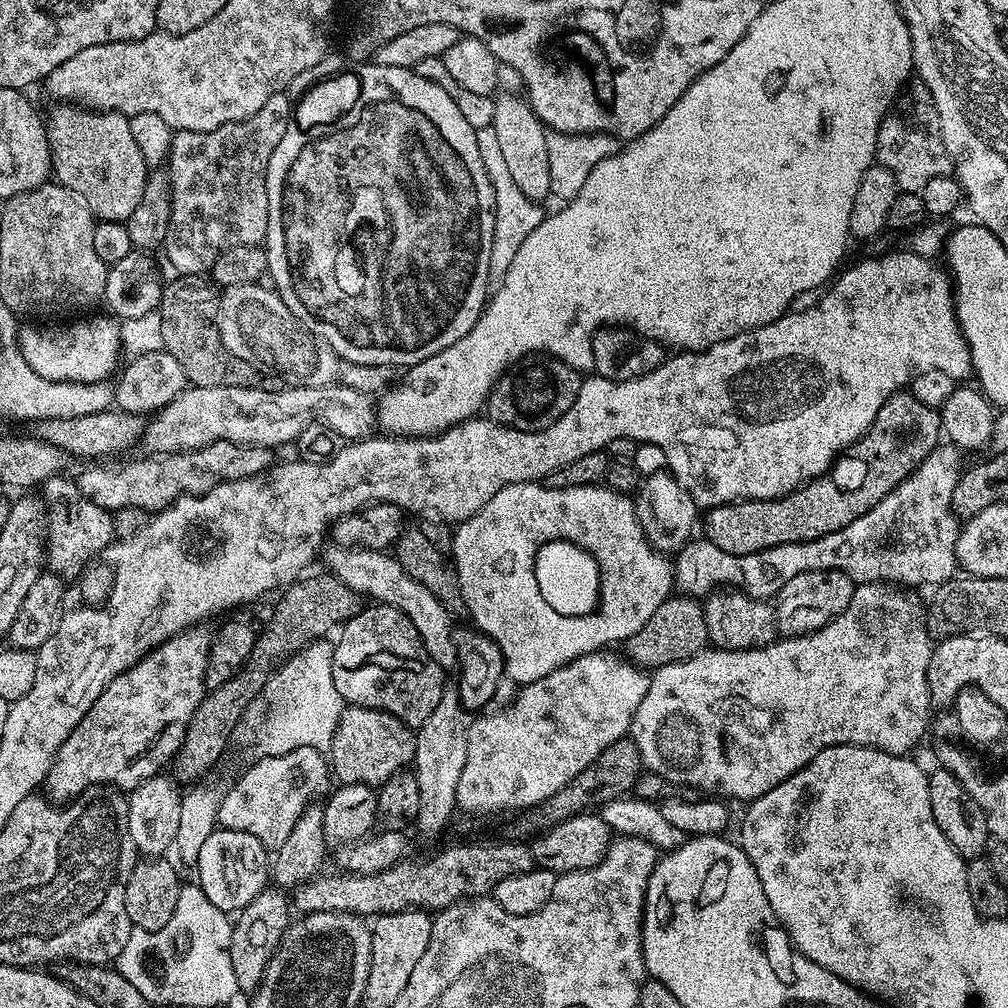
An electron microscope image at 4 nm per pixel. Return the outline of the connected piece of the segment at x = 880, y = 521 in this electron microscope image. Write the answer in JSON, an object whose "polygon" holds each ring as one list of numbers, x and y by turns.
{"polygon":[[937,444,901,484,887,489,873,508,865,507,842,530,834,530,817,540,783,544,750,554,726,554,726,550,718,550,718,546,709,540,689,539,674,556,672,579,675,591,704,598,725,588,768,602,780,593,790,578,810,570,831,568,845,572,857,584,887,582,912,590,919,584,945,584,958,572,956,543,962,524,952,509,952,499,962,471,960,456,961,449,955,444]]}

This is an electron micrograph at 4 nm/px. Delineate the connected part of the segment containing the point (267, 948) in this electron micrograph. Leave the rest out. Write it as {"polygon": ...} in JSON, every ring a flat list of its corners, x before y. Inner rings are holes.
{"polygon":[[267,887,242,908,233,921,230,960,237,989,245,994,254,992,265,974,270,958,280,947,281,938,290,923,290,904,283,891]]}

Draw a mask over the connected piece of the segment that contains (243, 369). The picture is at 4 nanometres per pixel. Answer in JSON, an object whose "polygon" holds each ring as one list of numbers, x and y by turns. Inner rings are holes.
{"polygon":[[180,276,172,278,176,280,167,281,164,284,164,293,160,299,158,311,161,314,162,342,163,351,174,354,178,358,179,365,186,374,189,385,192,386,234,386,235,384,244,384,246,378,244,375,250,372,249,365,241,364,229,354,222,338,216,329,214,319,214,292,212,296,213,285,204,278,193,278,191,276]]}

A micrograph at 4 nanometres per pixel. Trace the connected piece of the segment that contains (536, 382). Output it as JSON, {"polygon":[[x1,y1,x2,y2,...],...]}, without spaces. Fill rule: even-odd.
{"polygon":[[528,358,509,367,504,375,492,385,486,401,486,412,497,424,517,428,519,432,541,432,576,401,580,392,582,376,572,365,555,358]]}

